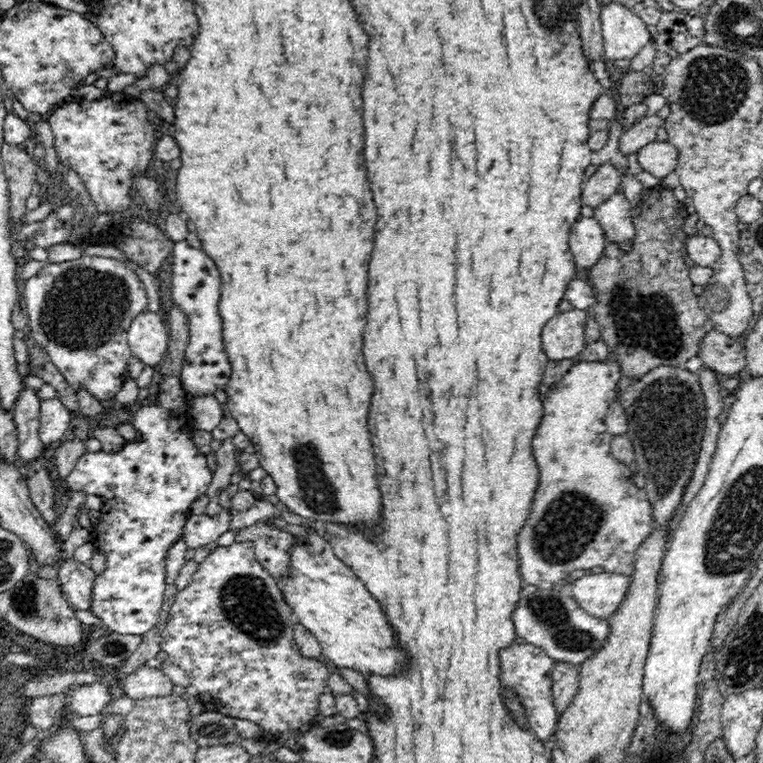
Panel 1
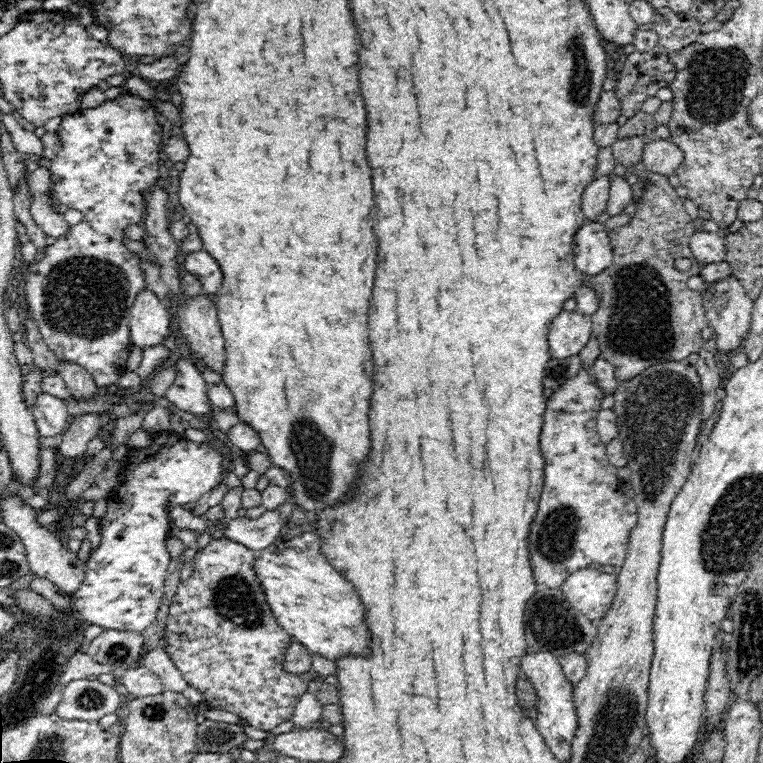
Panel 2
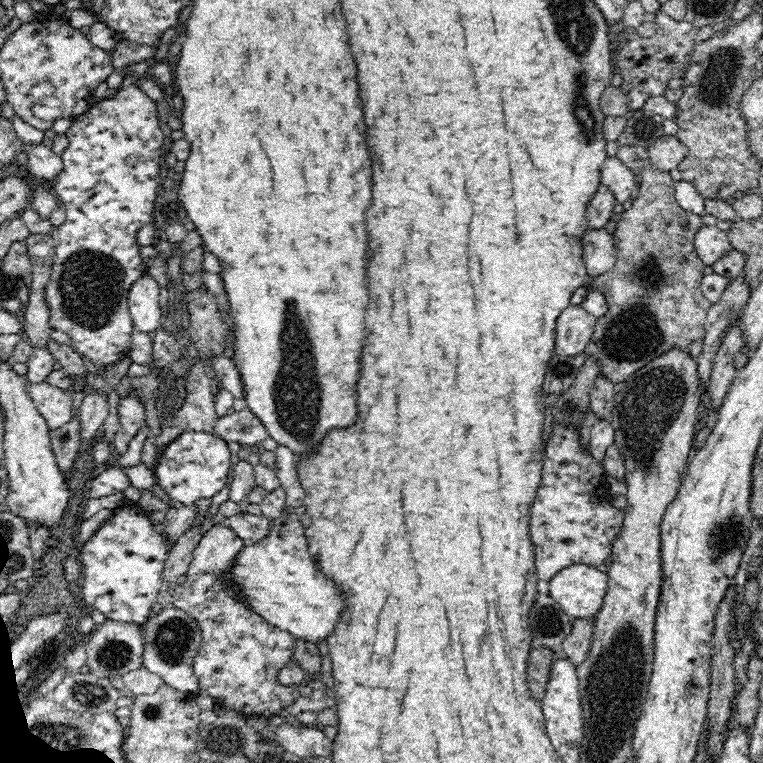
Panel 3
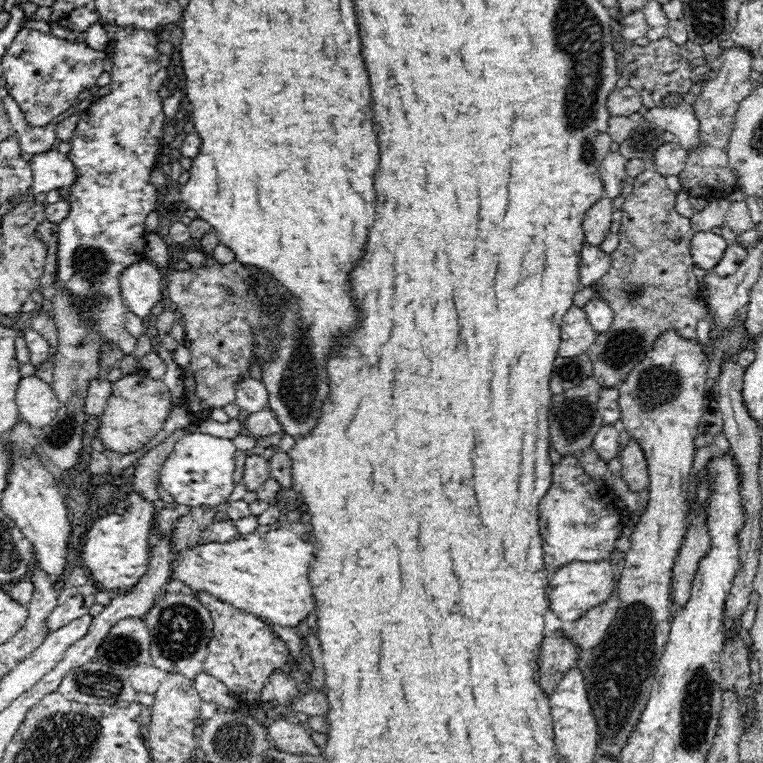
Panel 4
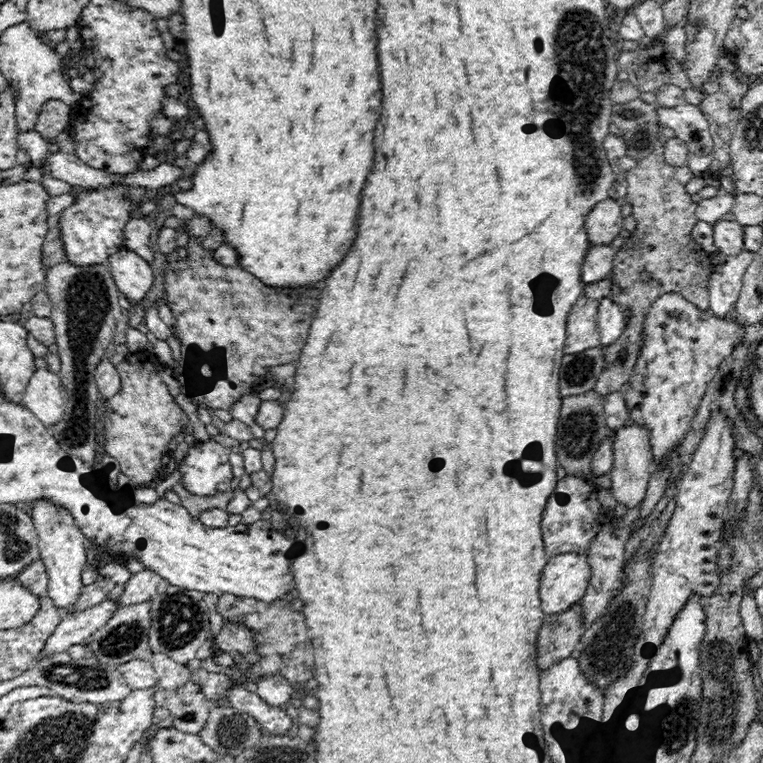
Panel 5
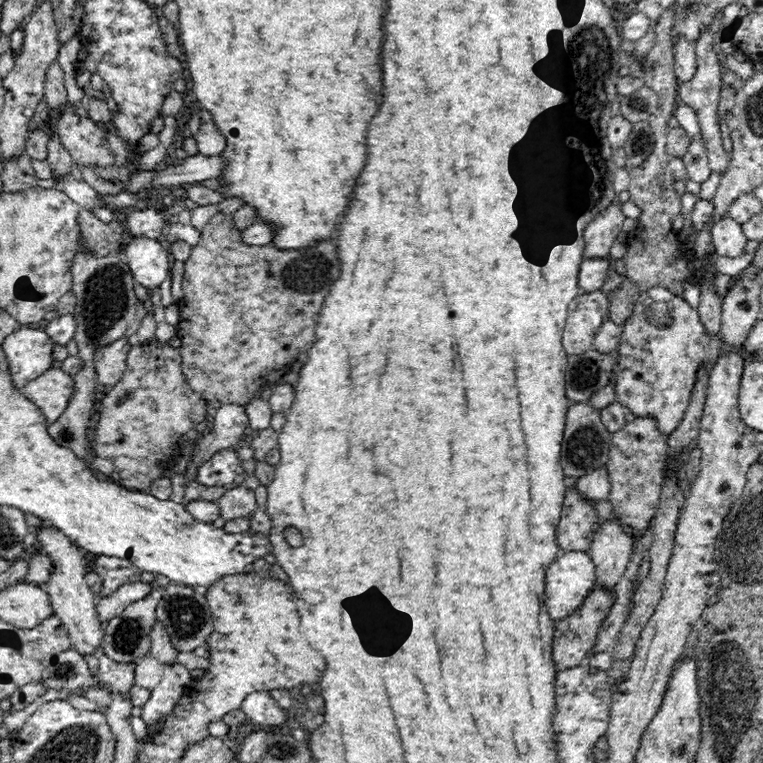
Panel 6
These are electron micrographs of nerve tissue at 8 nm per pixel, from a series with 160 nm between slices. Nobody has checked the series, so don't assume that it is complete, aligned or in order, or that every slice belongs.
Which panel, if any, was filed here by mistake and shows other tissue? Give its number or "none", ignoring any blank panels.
none

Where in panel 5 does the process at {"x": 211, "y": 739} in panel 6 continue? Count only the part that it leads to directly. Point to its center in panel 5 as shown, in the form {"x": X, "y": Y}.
{"x": 172, "y": 752}

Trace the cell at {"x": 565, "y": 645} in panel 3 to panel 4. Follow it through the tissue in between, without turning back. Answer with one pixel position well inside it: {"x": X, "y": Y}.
{"x": 591, "y": 629}

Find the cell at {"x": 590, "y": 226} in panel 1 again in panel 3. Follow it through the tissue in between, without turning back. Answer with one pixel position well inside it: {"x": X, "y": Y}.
{"x": 600, "y": 251}

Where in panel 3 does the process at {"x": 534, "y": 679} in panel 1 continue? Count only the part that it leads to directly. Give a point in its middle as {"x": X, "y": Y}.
{"x": 561, "y": 707}

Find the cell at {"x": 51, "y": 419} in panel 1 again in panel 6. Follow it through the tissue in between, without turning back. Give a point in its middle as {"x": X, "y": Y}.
{"x": 52, "y": 390}

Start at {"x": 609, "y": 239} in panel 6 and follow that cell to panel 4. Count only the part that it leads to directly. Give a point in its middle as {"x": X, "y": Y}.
{"x": 598, "y": 223}

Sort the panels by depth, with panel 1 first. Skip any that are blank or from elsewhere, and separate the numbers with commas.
1, 2, 3, 4, 5, 6

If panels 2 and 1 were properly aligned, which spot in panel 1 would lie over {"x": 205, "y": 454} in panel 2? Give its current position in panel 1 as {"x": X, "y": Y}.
{"x": 205, "y": 452}

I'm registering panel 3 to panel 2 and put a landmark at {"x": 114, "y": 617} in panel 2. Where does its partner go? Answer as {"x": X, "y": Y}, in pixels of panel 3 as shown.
{"x": 113, "y": 617}

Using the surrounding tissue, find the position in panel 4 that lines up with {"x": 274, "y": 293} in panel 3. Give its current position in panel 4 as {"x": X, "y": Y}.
{"x": 280, "y": 298}

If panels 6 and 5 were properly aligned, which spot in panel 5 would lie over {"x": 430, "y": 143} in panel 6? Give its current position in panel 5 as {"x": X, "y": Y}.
{"x": 424, "y": 140}

